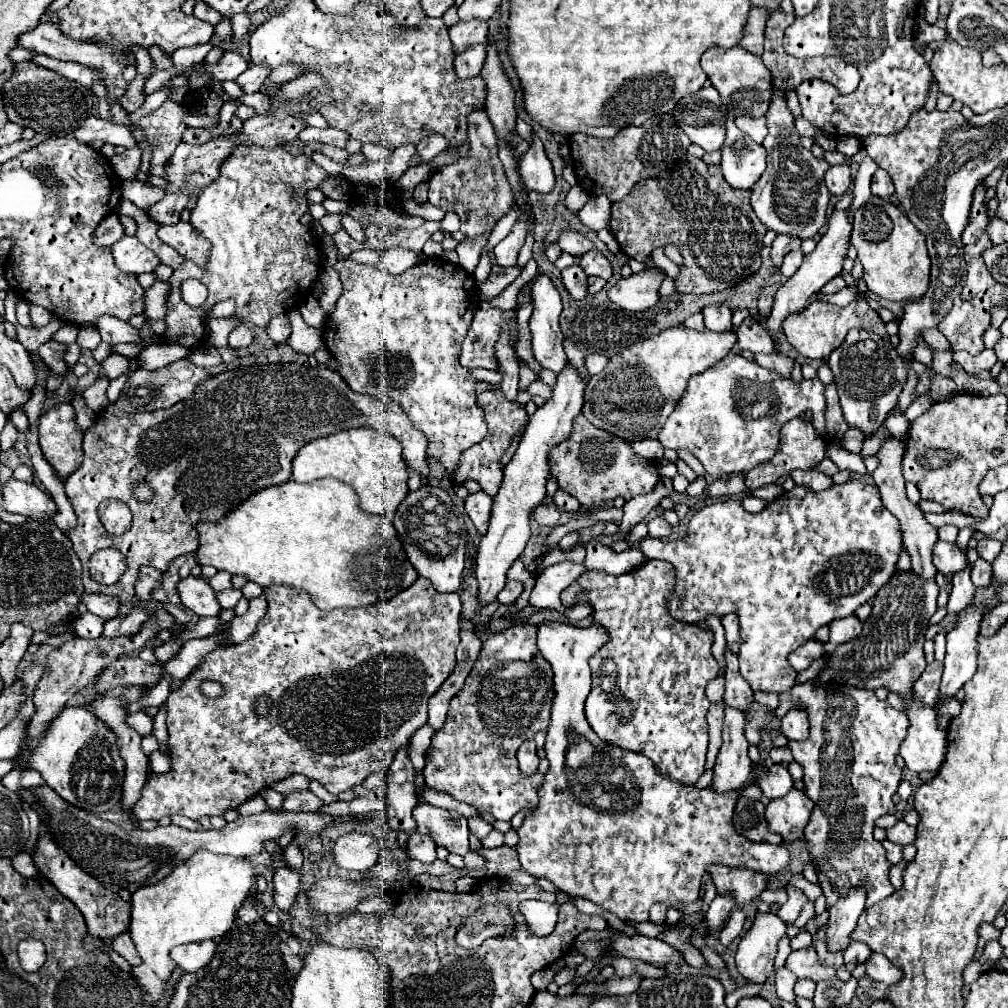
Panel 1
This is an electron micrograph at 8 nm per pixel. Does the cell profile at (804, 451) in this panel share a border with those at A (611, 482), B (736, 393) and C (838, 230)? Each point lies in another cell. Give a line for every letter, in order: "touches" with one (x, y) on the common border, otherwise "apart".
A: apart
B: touches (779, 435)
C: apart

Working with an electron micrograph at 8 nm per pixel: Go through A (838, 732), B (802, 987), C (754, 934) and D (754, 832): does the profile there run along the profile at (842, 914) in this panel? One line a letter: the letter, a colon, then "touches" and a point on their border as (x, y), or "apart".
A: touches (864, 893)
B: apart
C: apart
D: apart

